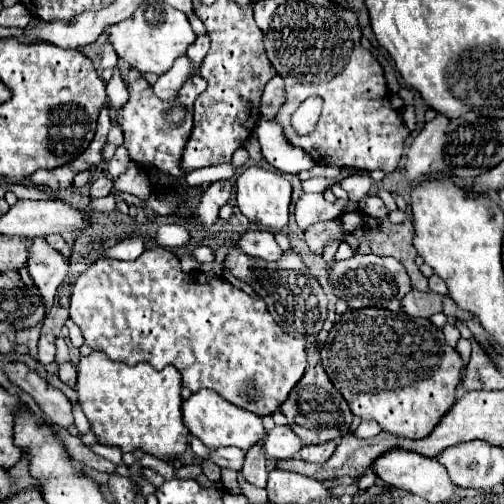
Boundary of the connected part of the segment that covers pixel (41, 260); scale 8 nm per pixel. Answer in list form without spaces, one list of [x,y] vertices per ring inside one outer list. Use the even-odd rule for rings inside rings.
[[[32,239],[26,269],[30,271],[30,277],[44,299],[46,313],[50,313],[56,289],[62,285],[68,273],[68,259],[54,251],[46,239]]]

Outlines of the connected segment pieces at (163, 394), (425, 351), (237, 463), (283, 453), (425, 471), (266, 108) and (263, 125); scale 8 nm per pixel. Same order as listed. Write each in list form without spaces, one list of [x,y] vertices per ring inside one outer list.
[[[102,351],[80,357],[78,363],[78,401],[92,431],[104,445],[118,445],[122,453],[142,447],[158,459],[174,459],[188,445],[190,431],[182,421],[182,377],[174,367],[156,371],[150,363],[126,365],[112,361]]]
[[[374,307],[346,311],[340,315],[328,333],[320,357],[320,363],[332,385],[344,395],[346,403],[350,403],[348,407],[352,415],[372,419],[380,423],[382,431],[408,439],[426,437],[436,427],[440,417],[452,407],[456,399],[456,387],[460,383],[460,371],[464,367],[456,349],[446,345],[442,331],[434,327],[430,319],[416,319],[404,311],[386,311]]]
[[[218,447],[210,451],[208,461],[214,461],[218,467],[228,467],[228,469],[242,469],[242,461],[244,461],[244,451],[236,449],[236,447]]]
[[[288,425],[284,427],[274,427],[268,437],[264,439],[264,445],[262,445],[264,453],[272,459],[292,459],[298,455],[298,451],[302,449],[302,443],[300,439],[290,431]]]
[[[388,451],[388,453],[380,455],[380,459],[376,459],[372,469],[388,485],[394,485],[398,489],[406,489],[406,491],[420,495],[432,503],[446,503],[446,501],[454,499],[458,495],[458,489],[460,489],[448,479],[448,473],[444,471],[442,463],[436,463],[436,459],[422,457],[422,455],[412,453],[412,451]]]
[[[274,75],[266,83],[262,93],[262,105],[260,105],[262,119],[274,119],[282,103],[284,103],[284,81],[280,75]]]
[[[260,121],[256,127],[256,137],[262,147],[264,159],[282,173],[300,173],[314,167],[312,157],[300,147],[286,141],[282,127],[276,121]]]

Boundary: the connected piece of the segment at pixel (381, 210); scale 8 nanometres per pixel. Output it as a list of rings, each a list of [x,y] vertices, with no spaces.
[[[366,197],[366,201],[364,201],[364,205],[362,205],[362,209],[364,209],[364,213],[366,215],[370,215],[370,217],[380,217],[380,219],[384,219],[386,215],[388,215],[388,211],[386,211],[386,207],[384,207],[384,203],[382,203],[382,199],[380,197]]]

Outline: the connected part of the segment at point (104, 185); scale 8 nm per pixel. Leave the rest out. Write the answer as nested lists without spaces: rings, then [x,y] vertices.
[[[98,177],[90,185],[90,197],[106,197],[112,191],[112,177]]]

